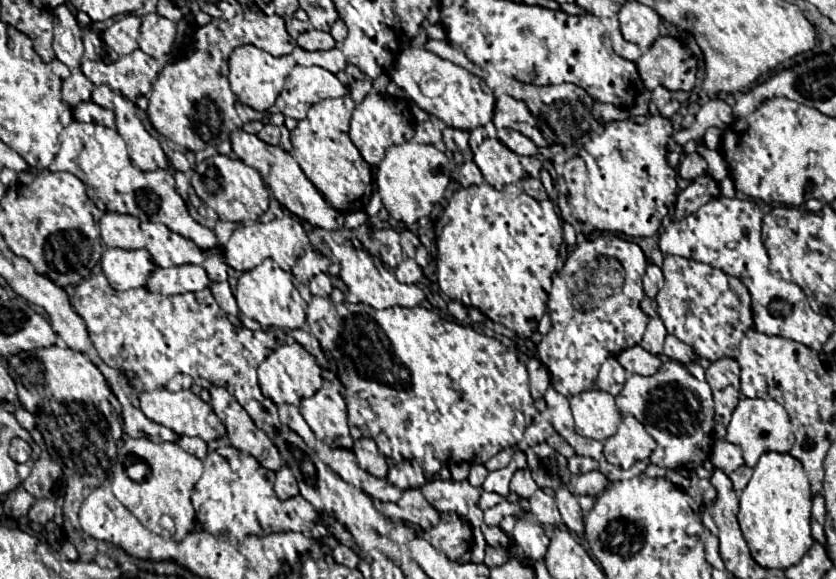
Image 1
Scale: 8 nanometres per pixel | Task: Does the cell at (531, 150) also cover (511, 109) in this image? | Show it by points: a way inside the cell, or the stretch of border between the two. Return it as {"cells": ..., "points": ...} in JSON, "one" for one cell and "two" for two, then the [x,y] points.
{"cells":"two","points":[[497,130],[516,130],[517,132],[524,134],[527,138],[529,138],[529,140],[532,140],[539,148]]}

